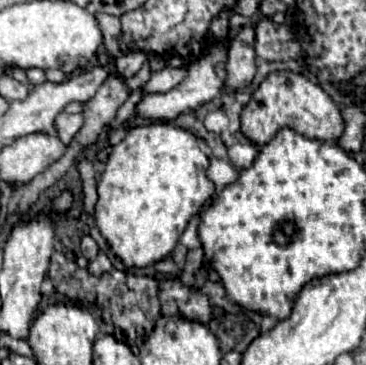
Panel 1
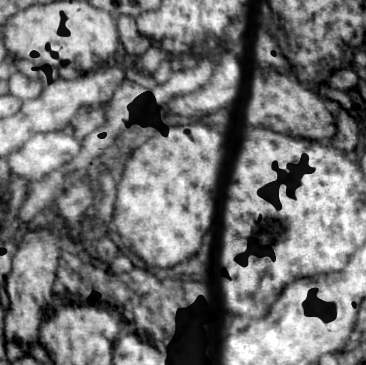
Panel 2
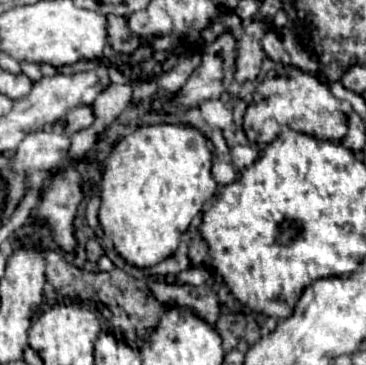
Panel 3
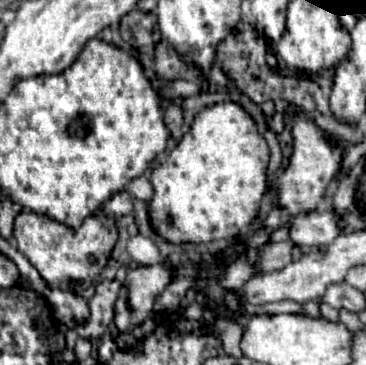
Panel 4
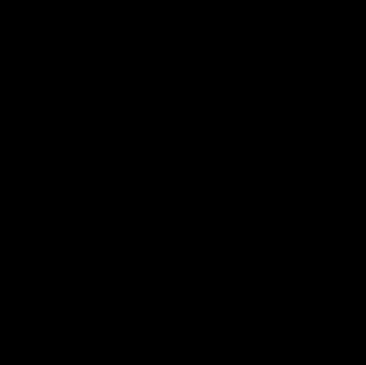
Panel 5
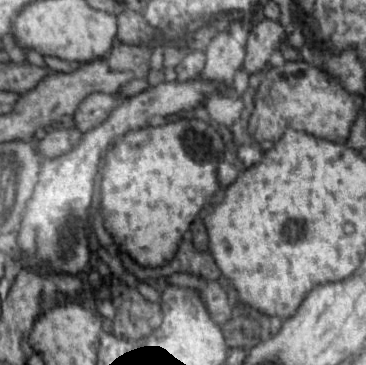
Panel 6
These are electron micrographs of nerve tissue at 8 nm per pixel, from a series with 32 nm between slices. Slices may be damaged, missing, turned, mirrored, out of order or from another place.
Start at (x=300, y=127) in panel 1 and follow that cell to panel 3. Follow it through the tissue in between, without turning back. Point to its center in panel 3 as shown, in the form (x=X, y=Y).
(x=289, y=98)

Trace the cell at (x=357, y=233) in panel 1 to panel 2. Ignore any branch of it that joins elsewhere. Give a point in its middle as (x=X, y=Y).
(x=291, y=210)

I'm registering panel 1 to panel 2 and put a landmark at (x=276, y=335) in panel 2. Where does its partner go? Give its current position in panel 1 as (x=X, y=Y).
(x=299, y=335)

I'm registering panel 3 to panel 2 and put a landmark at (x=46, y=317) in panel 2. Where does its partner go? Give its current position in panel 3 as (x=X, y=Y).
(x=35, y=317)

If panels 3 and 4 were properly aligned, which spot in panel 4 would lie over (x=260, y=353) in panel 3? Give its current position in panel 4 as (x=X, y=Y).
(x=121, y=6)

